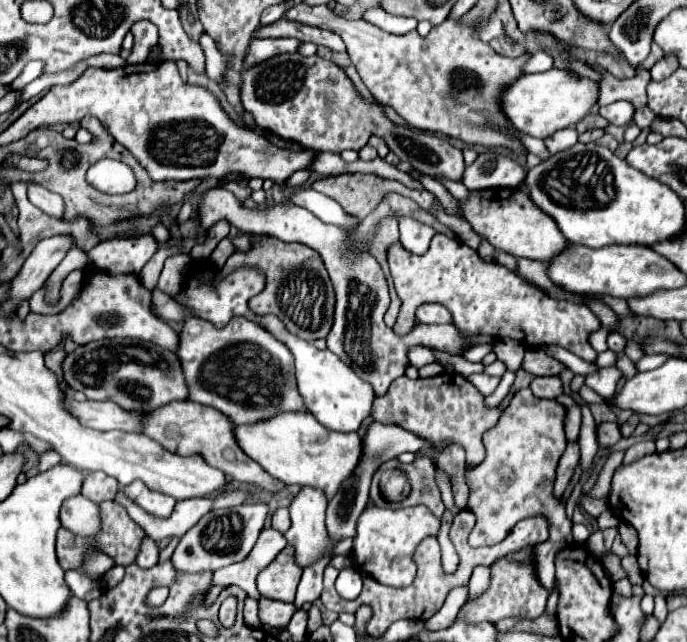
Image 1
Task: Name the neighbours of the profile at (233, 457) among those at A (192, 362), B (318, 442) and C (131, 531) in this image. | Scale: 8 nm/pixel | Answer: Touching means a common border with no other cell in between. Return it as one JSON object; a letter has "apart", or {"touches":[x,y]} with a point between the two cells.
{"A":{"touches":[213,408]},"B":{"touches":[255,460]},"C":"apart"}

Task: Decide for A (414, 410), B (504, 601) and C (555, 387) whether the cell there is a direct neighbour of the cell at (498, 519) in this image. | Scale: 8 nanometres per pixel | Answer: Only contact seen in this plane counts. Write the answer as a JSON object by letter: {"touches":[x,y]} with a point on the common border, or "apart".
{"A":{"touches":[483,443]},"B":{"touches":[534,573]},"C":{"touches":[538,399]}}

